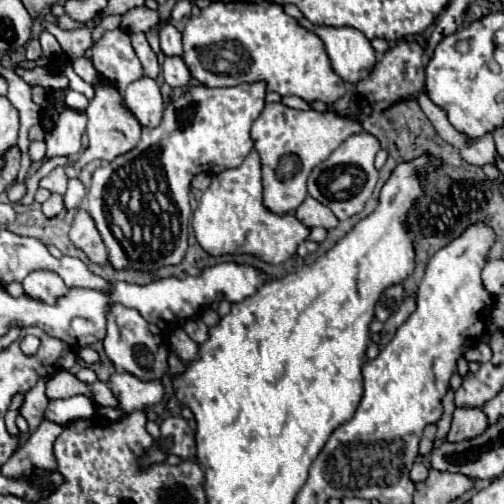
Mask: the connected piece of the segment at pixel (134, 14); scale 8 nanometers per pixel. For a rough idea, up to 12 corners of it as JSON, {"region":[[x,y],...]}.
{"region":[[140,6],[124,14],[120,27],[128,33],[158,23],[158,11]]}

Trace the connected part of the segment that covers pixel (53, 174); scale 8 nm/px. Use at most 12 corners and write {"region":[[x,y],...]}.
{"region":[[62,167],[52,169],[40,187],[50,193],[66,191],[66,175]]}

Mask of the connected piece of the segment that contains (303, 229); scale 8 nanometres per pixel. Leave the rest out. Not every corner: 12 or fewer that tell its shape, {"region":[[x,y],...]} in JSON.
{"region":[[260,157],[212,177],[192,229],[210,255],[288,261],[310,233],[262,203]]}

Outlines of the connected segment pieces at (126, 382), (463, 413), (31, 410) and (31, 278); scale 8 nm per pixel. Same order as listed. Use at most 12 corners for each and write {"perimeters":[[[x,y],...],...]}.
{"perimeters":[[[126,371],[110,377],[118,407],[98,407],[112,421],[164,397],[160,381]],[[456,407],[446,441],[478,437],[488,417],[480,407]],[[46,379],[30,389],[20,413],[30,433],[42,421],[48,405]],[[48,269],[28,273],[22,285],[30,297],[54,301],[68,289]]]}

